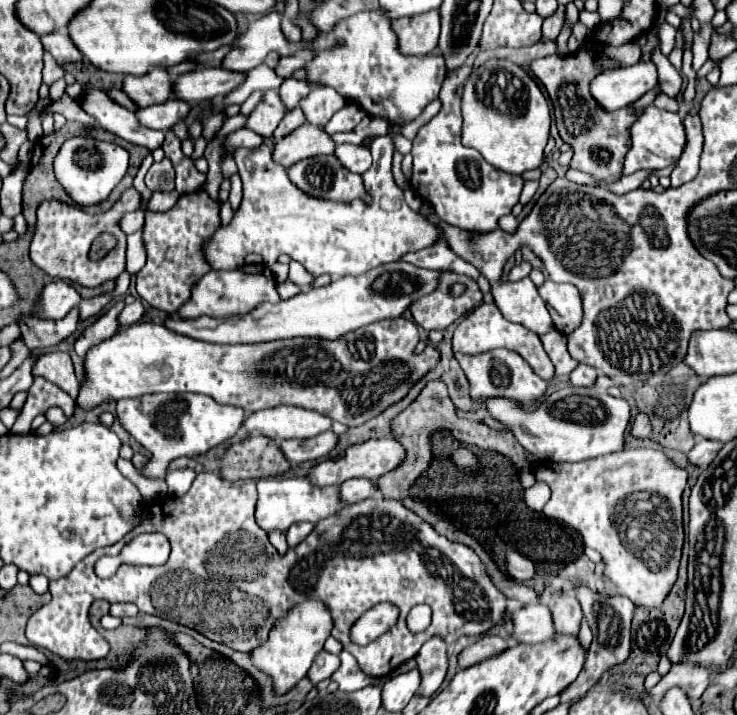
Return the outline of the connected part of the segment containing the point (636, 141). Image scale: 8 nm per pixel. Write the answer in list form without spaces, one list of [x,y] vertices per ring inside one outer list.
[[[653,104],[643,108],[639,118],[631,124],[629,132],[631,132],[633,146],[627,154],[627,162],[623,166],[623,176],[629,176],[637,170],[661,170],[669,164],[675,164],[683,152],[685,142],[687,142],[681,118],[669,110],[661,110]]]

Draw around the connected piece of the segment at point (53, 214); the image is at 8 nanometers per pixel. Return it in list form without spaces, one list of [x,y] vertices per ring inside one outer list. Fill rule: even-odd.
[[[133,186],[127,188],[121,194],[121,198],[113,204],[113,208],[103,214],[87,214],[85,210],[75,204],[67,204],[67,202],[59,202],[59,200],[45,200],[39,204],[36,212],[36,230],[31,238],[31,250],[29,250],[31,262],[53,278],[71,280],[71,282],[77,282],[87,288],[97,287],[109,280],[117,280],[117,276],[126,268],[127,248],[127,236],[119,230],[117,222],[125,212],[133,212],[139,208],[141,208],[141,194]],[[103,232],[115,236],[117,246],[105,258],[93,262],[93,260],[89,260],[89,248],[91,248],[89,236],[91,236],[91,244],[93,244],[93,240],[97,236],[101,236]]]

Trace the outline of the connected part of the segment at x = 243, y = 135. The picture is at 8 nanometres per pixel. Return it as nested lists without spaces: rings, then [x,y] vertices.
[[[239,128],[227,136],[227,150],[233,152],[235,148],[259,148],[263,144],[263,138],[257,132],[251,132],[249,128]]]

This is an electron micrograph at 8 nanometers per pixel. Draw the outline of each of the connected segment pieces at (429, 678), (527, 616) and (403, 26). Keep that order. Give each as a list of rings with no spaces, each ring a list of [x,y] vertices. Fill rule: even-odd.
[[[431,638],[423,644],[423,648],[419,650],[419,654],[415,656],[417,660],[417,668],[421,672],[421,684],[419,690],[415,692],[415,696],[421,698],[429,698],[433,692],[437,692],[437,688],[441,686],[441,682],[445,680],[447,674],[447,646],[441,638]]]
[[[539,602],[513,610],[509,614],[509,624],[511,624],[511,640],[515,642],[535,644],[541,640],[551,640],[555,634],[549,608]]]
[[[429,10],[419,16],[403,16],[393,20],[393,30],[399,36],[401,52],[405,54],[429,54],[439,42],[441,16],[439,10]]]

